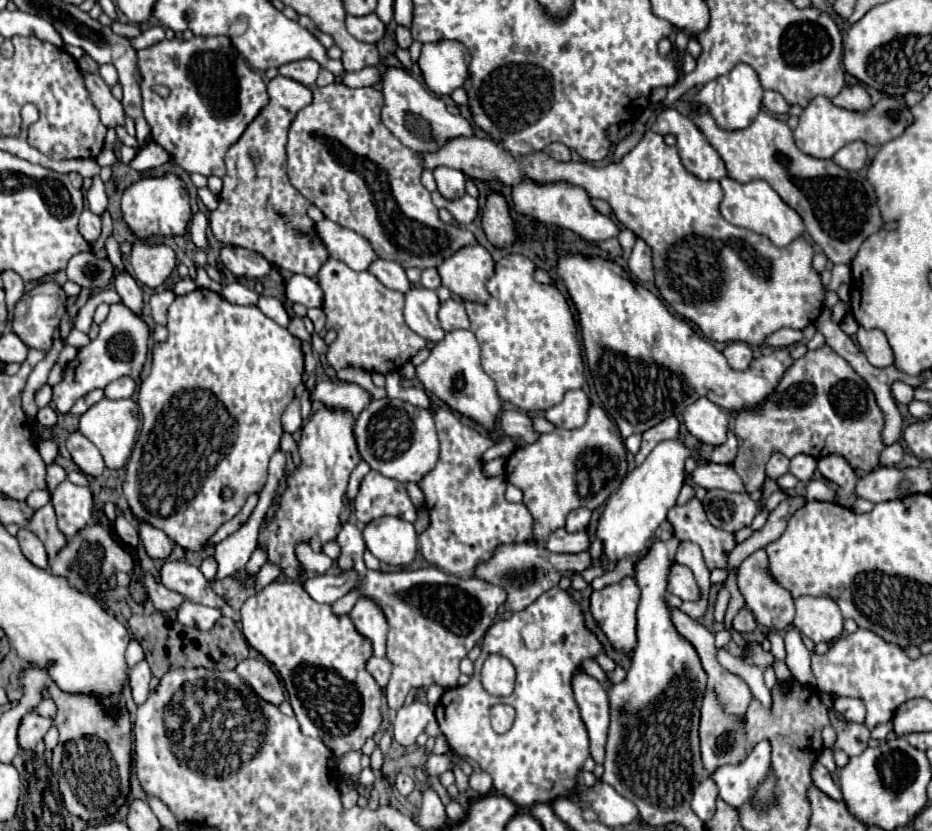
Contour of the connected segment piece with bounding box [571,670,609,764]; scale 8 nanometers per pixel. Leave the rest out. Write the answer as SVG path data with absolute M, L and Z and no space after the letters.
M577 670L573 676L573 694L581 710L583 724L589 732L589 750L591 758L597 764L605 760L605 742L609 730L609 698L605 688L587 672Z

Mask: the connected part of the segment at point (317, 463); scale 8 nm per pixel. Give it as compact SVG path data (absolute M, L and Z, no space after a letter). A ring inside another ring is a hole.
M323 406L301 428L301 440L299 440L301 462L299 466L293 468L293 472L285 480L285 490L281 494L277 514L271 520L265 518L259 528L259 546L265 548L267 562L279 566L281 578L301 578L303 576L301 562L295 556L297 544L307 542L313 548L313 552L321 552L323 544L335 540L341 526L349 520L351 500L347 498L347 482L349 482L351 470L361 462L361 456L357 452L357 442L353 436L353 424L355 424L355 416L351 412Z

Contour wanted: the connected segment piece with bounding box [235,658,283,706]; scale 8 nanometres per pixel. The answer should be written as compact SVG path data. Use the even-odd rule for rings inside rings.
M243 660L241 664L237 664L235 672L239 676L245 678L245 682L267 702L279 706L283 702L283 688L281 682L277 678L277 674L273 672L273 668L263 662L263 660Z

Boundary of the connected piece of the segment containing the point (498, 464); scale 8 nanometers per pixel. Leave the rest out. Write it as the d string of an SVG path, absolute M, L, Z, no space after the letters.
M495 458L491 462L483 464L483 472L485 476L499 476L505 472L505 458Z

